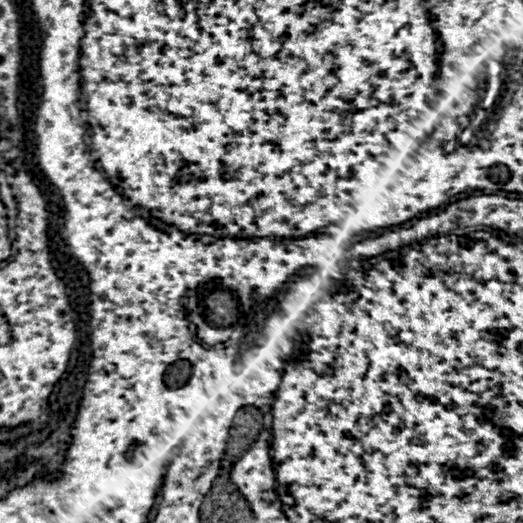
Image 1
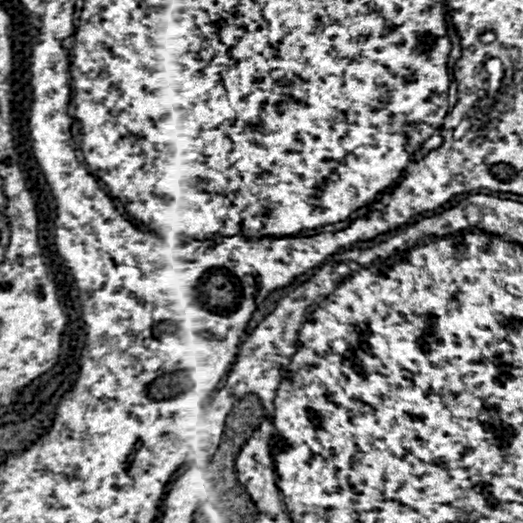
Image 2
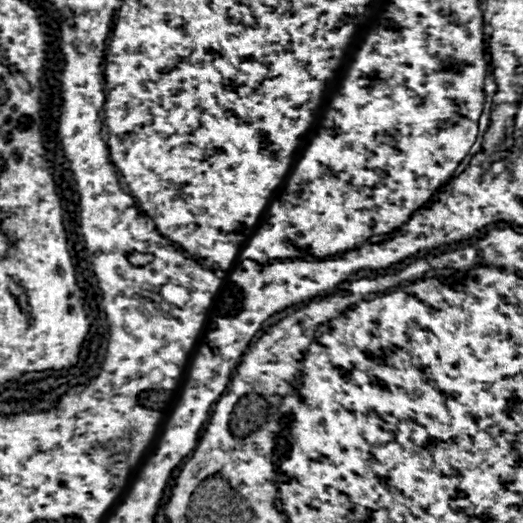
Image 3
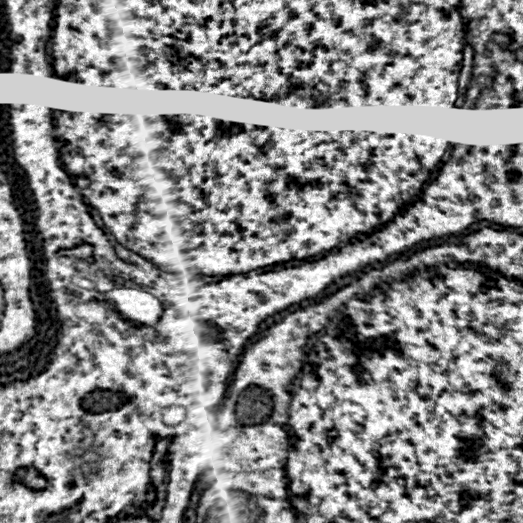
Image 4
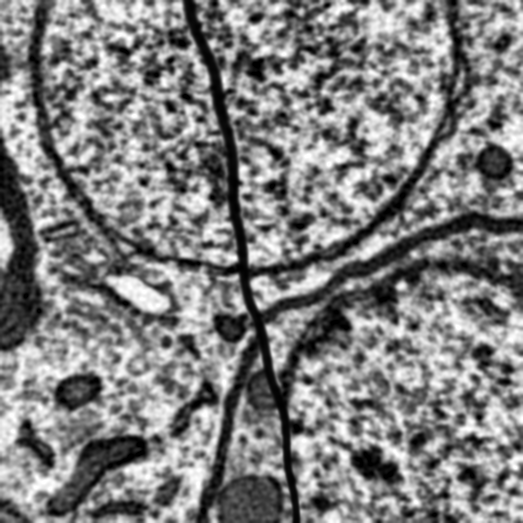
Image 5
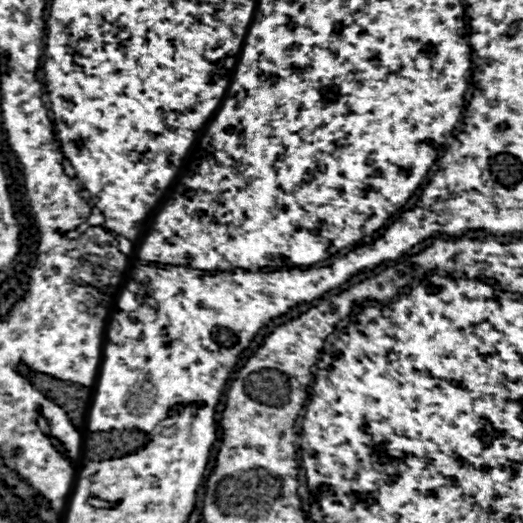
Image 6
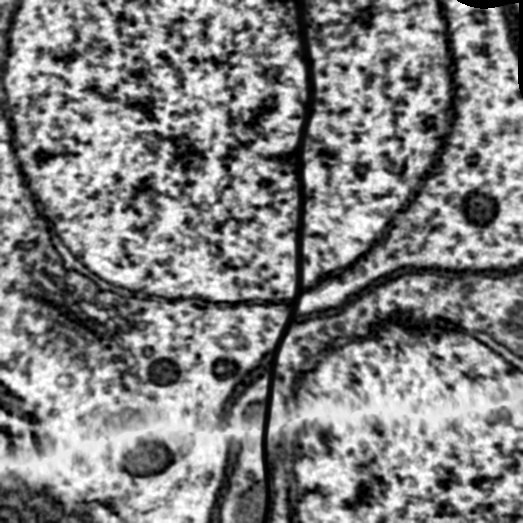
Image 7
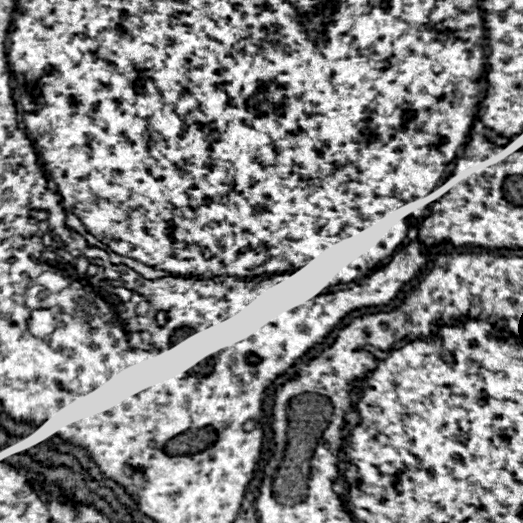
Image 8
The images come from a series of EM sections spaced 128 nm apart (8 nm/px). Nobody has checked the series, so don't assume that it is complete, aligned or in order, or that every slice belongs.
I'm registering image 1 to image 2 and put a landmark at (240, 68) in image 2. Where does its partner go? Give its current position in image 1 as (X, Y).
(237, 79)

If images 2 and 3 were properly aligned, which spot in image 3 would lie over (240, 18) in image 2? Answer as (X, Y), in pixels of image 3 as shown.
(298, 52)

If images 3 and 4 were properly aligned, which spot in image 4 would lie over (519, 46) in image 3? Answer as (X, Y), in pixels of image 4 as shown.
(488, 8)

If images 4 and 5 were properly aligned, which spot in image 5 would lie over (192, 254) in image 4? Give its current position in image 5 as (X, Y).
(199, 239)

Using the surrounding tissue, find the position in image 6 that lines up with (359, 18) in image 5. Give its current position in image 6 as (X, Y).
(363, 14)

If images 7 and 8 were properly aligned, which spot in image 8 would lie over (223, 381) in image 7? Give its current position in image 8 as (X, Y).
(251, 370)

